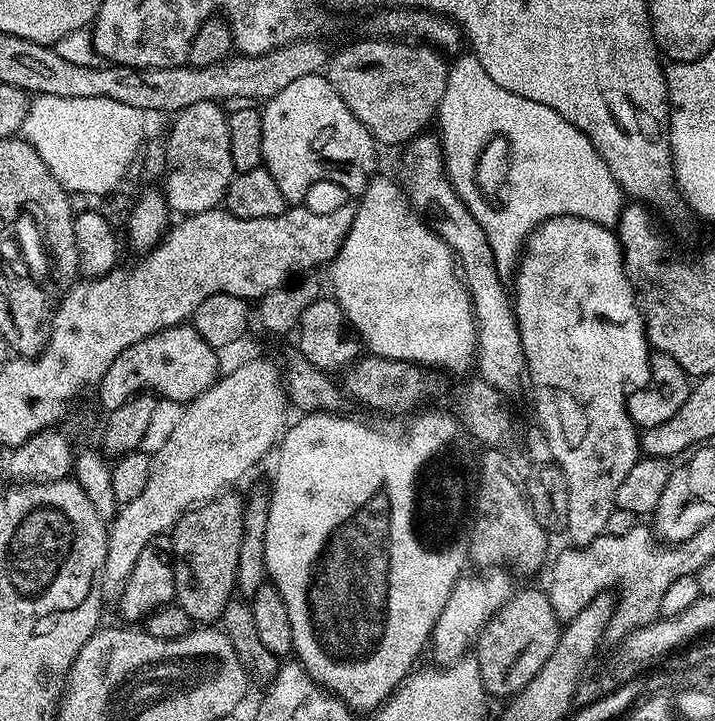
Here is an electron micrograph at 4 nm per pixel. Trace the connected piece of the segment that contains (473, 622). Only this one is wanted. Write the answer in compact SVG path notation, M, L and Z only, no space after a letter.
M488 570L483 574L476 574L480 576L468 576L469 574L461 575L460 579L456 581L456 588L450 594L450 598L446 602L446 606L440 615L440 621L434 626L432 631L432 638L430 641L430 652L436 655L435 663L440 666L447 666L461 660L462 657L469 651L470 645L474 638L480 635L480 632L490 623L496 611L512 599L514 595L514 587L512 588L512 580L507 576L507 571L504 570Z

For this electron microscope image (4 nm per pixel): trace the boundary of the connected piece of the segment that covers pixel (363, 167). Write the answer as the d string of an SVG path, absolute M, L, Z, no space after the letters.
M327 75L294 78L294 82L286 86L286 90L278 90L278 94L266 101L266 111L262 115L262 164L274 178L274 182L278 182L278 190L282 190L289 205L299 205L303 201L300 199L323 180L345 188L352 198L359 197L368 189L372 177L377 175L376 151L376 141L372 139L366 126L362 126L359 118L348 109L346 102L342 102L334 86L330 86Z

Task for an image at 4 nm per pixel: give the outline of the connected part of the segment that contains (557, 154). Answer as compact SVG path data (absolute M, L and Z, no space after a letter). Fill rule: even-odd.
M460 54L451 61L446 90L440 103L438 124L439 120L438 139L440 149L444 151L444 169L448 171L448 180L470 214L478 218L478 226L482 226L490 242L496 268L502 274L508 274L511 268L513 271L517 267L528 237L539 224L545 224L550 218L577 216L605 226L619 225L620 214L626 207L624 189L600 157L592 140L573 124L566 122L558 110L550 110L550 106L542 106L542 102L530 102L530 98L502 90L502 86L498 86L498 82L494 82L494 78L482 70L482 62L478 62L476 56ZM492 136L501 136L512 153L508 156L508 173L494 190L489 191L484 188L482 181L476 180L476 163L483 158L484 147L491 142Z

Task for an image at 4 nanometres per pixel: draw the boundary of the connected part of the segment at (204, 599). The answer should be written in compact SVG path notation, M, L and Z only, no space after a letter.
M235 494L218 496L187 511L170 532L172 552L176 555L172 580L176 583L175 603L193 622L208 626L223 617L236 592L238 550L244 537L244 506Z

